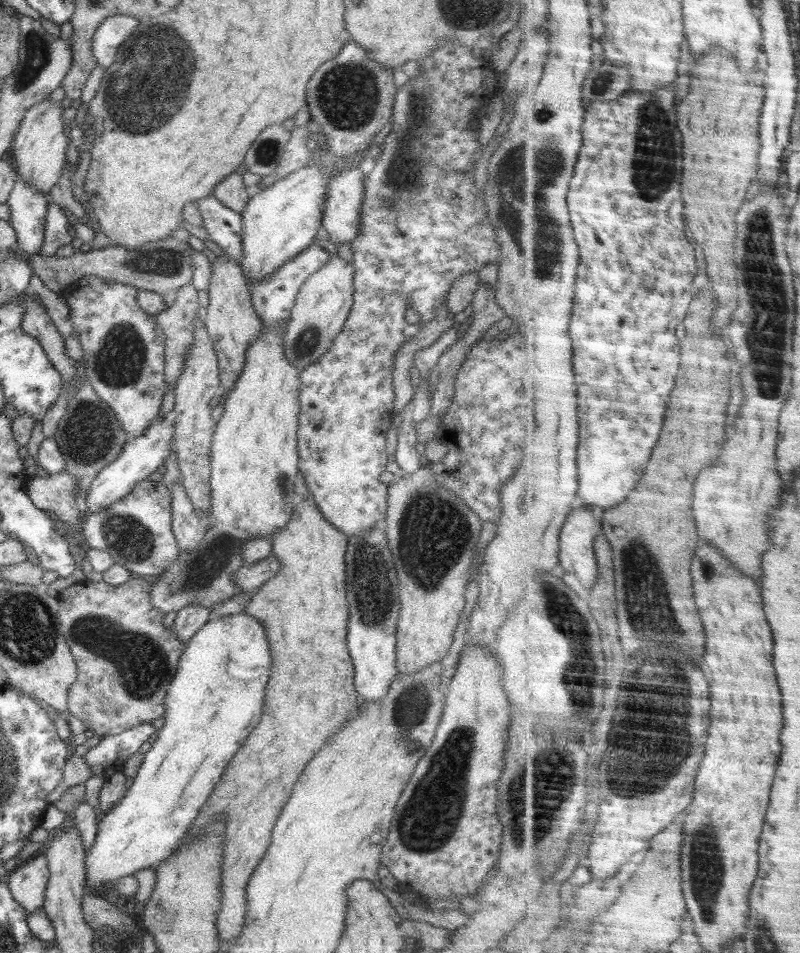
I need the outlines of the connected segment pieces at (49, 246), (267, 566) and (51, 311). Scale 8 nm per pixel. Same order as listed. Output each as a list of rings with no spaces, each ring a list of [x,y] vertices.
[[[49,200],[44,225],[44,242],[42,243],[42,248],[39,248],[38,252],[40,256],[54,256],[61,246],[71,244],[73,236],[68,234],[68,218],[64,216],[63,210],[64,208],[61,208],[59,205]]]
[[[270,554],[261,561],[242,565],[236,572],[233,572],[233,581],[240,592],[250,592],[261,587],[277,573],[278,569],[278,559]]]
[[[36,274],[32,275],[30,284],[28,284],[28,288],[24,292],[31,293],[30,290],[38,295],[46,308],[50,320],[54,323],[54,326],[58,329],[60,336],[65,342],[74,330],[70,320],[70,308],[68,308],[64,298],[53,290],[46,288],[45,282]]]

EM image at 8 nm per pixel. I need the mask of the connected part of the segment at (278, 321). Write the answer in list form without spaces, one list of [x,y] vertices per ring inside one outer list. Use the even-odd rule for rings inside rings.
[[[313,241],[308,248],[301,250],[292,260],[287,260],[286,264],[271,272],[265,278],[255,280],[253,276],[246,276],[254,310],[263,320],[264,327],[277,329],[288,324],[300,287],[313,272],[322,268],[330,259],[331,256],[328,251],[324,250],[316,241]]]

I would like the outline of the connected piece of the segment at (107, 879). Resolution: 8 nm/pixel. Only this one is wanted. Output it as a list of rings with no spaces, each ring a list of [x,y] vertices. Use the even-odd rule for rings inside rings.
[[[242,612],[220,618],[211,618],[192,635],[180,655],[176,674],[170,681],[164,697],[163,727],[154,735],[152,746],[128,788],[110,814],[105,814],[97,826],[94,846],[85,857],[86,894],[98,895],[105,884],[134,875],[138,870],[157,866],[167,860],[182,836],[192,827],[198,812],[218,784],[227,764],[244,745],[246,736],[256,728],[262,708],[266,684],[270,676],[272,656],[265,628],[257,618]]]

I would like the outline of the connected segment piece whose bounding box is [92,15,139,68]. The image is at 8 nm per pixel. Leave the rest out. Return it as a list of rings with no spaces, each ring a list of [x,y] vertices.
[[[112,15],[105,18],[93,36],[93,55],[97,65],[108,68],[115,59],[118,48],[134,32],[139,19],[132,15]]]

